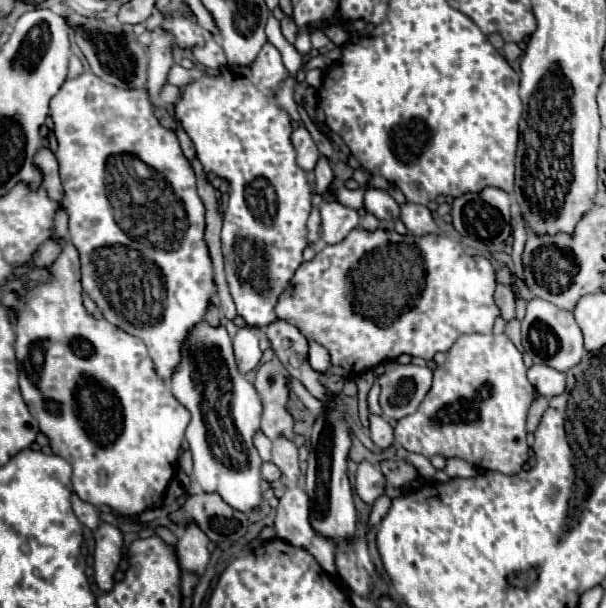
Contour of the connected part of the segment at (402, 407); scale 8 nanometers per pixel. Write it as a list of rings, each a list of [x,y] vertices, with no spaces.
[[[413,363],[409,365],[395,365],[385,371],[377,379],[381,385],[381,397],[379,405],[385,419],[403,419],[419,407],[427,391],[431,389],[433,373],[429,367],[417,367]]]

